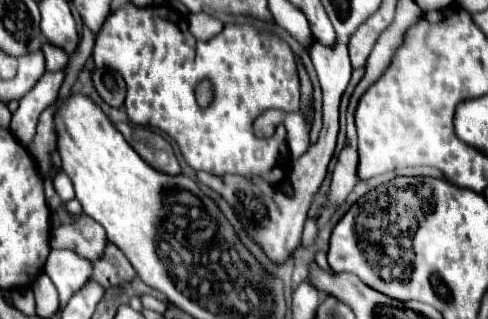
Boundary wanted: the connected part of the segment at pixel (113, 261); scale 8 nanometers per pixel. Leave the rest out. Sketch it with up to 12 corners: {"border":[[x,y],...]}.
{"border":[[107,244],[93,262],[91,280],[103,288],[135,278],[133,266],[117,246]]}

